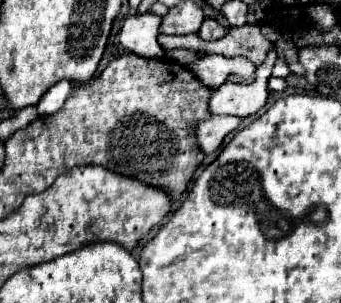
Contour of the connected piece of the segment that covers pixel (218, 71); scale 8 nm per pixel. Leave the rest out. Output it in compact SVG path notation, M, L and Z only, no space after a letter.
M205 54L199 62L195 64L187 64L187 68L207 86L221 86L225 82L227 76L231 74L237 74L237 76L243 76L243 78L249 78L253 76L255 72L255 64L249 62L247 58L243 56L237 56L237 58L225 58L221 54Z

